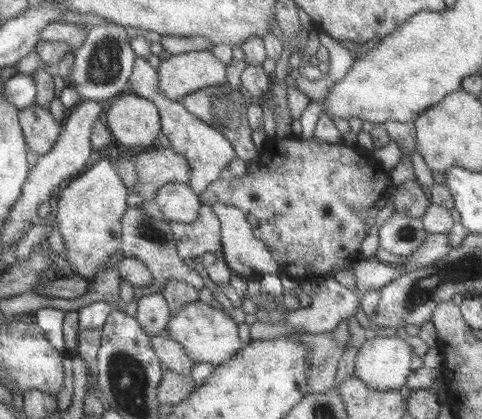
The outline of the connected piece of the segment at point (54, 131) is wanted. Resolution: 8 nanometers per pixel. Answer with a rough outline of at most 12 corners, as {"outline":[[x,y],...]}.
{"outline":[[34,104],[21,110],[25,140],[40,157],[62,130],[49,110]]}

